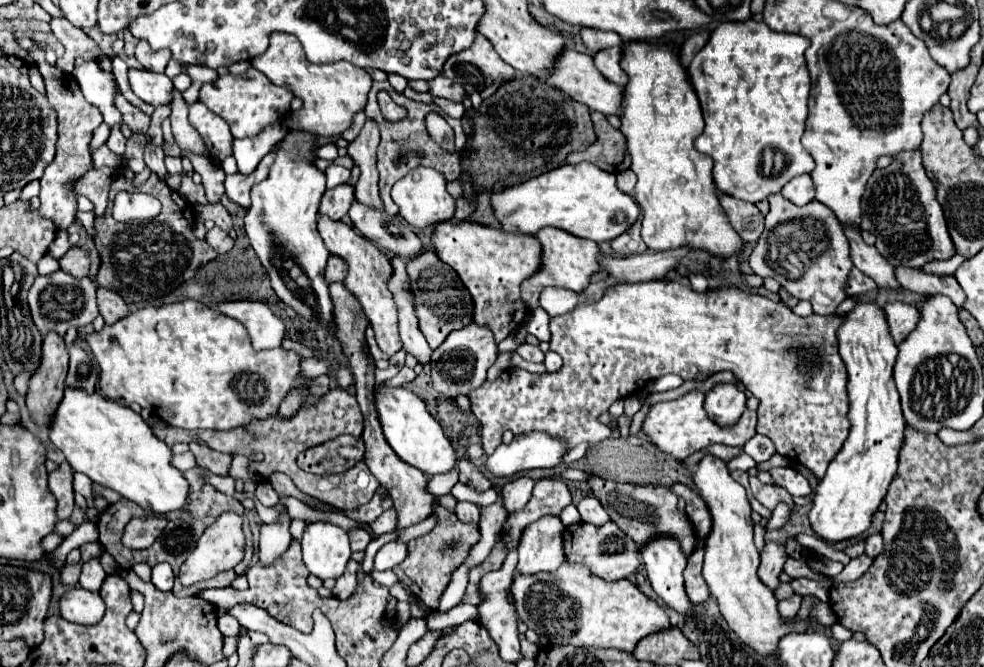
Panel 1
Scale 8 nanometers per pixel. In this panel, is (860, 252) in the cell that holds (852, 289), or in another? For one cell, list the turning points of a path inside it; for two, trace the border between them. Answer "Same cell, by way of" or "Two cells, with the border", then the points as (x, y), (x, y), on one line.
Two cells, with the border (854, 267), (857, 267), (859, 270), (861, 270), (863, 274), (867, 274), (868, 277), (871, 277), (875, 281), (875, 284), (878, 286), (878, 288)

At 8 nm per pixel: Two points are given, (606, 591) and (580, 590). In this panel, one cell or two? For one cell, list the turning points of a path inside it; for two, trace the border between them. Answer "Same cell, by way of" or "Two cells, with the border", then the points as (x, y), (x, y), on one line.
Same cell, by way of (593, 587)

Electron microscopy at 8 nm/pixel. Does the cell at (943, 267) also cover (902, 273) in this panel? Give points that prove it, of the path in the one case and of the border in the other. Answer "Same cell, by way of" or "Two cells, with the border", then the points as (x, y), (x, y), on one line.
Two cells, with the border (919, 269), (921, 272), (926, 272), (927, 274), (931, 273), (939, 276), (953, 275)

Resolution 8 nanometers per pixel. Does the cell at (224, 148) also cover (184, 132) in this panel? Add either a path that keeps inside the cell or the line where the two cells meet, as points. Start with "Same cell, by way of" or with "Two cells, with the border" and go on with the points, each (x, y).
Two cells, with the border (188, 105), (189, 122), (203, 136), (212, 160)

